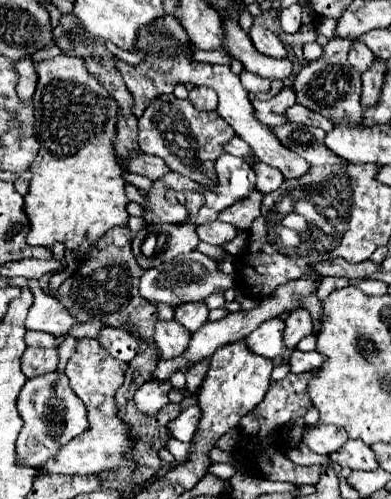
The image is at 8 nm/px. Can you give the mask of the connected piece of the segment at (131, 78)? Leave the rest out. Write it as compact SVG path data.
M159 17L151 23L151 27L145 27L139 31L139 39L135 43L135 51L143 53L145 59L139 65L129 65L125 61L115 61L115 69L123 75L123 83L129 89L129 93L133 95L133 109L131 113L139 119L147 105L151 103L151 99L163 95L163 93L173 93L175 85L179 83L201 83L207 85L211 89L217 91L219 95L219 107L217 113L235 129L235 133L247 141L251 145L251 149L255 151L257 159L267 163L269 167L275 167L283 173L285 179L299 179L303 175L309 173L309 165L293 151L287 151L287 147L283 147L269 131L267 125L259 123L255 119L255 111L251 107L251 101L247 97L247 91L243 89L239 75L235 75L227 65L211 65L211 63L199 63L193 59L193 51L191 51L191 41L187 39L185 29L181 27L181 23L171 17Z

